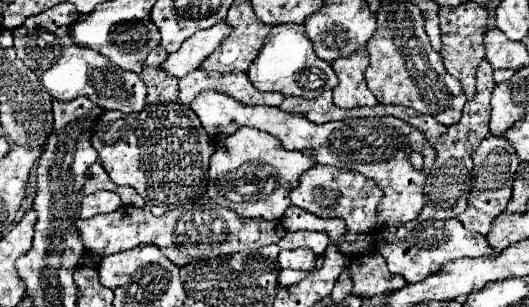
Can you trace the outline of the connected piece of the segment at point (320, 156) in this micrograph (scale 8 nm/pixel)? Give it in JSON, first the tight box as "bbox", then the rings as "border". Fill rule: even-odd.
{"bbox":[188,91,436,233],"border":[[[202,91],[196,95],[188,107],[200,117],[202,127],[206,129],[212,141],[222,141],[230,137],[240,127],[254,127],[258,131],[266,131],[278,137],[284,143],[284,149],[292,151],[308,151],[316,163],[336,165],[342,169],[360,171],[366,177],[372,177],[384,191],[384,197],[378,205],[378,225],[382,231],[396,233],[400,225],[414,221],[420,215],[420,207],[424,206],[424,181],[428,171],[432,169],[436,159],[435,149],[430,147],[428,139],[416,127],[396,119],[396,117],[372,117],[372,119],[346,119],[332,121],[326,125],[308,123],[304,115],[288,115],[278,107],[268,105],[244,105],[236,99],[222,95],[218,91]],[[410,153],[420,153],[424,157],[424,169],[416,171],[408,157]],[[406,183],[406,187],[404,187]]]}

